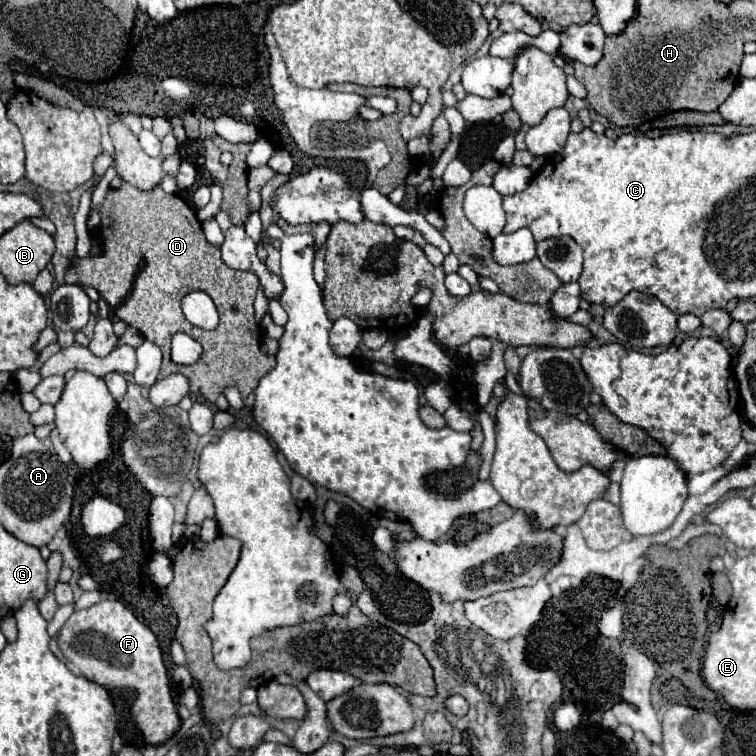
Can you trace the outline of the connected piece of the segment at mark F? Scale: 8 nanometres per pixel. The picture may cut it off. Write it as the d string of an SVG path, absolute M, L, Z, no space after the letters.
M105 599L89 609L75 611L51 639L51 651L73 675L85 677L107 691L137 689L133 715L137 725L141 725L137 729L147 745L161 745L179 729L181 719L171 699L169 677L163 665L159 641L147 625L139 623L125 603Z

